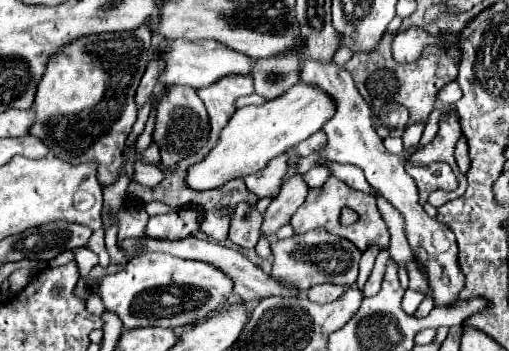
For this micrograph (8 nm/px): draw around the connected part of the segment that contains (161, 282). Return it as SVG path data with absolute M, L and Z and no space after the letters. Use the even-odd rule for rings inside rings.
M144 253L130 259L122 271L100 277L96 281L96 293L104 307L120 317L126 329L156 325L180 331L222 307L232 295L232 281L202 261L180 259L166 253Z

